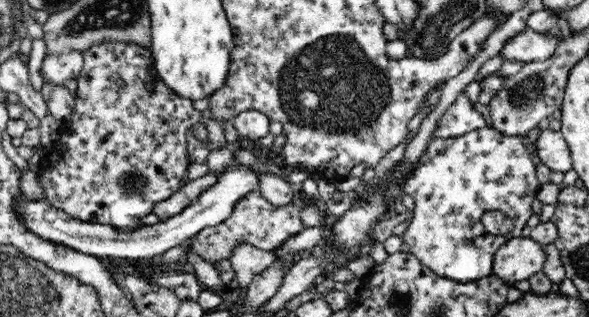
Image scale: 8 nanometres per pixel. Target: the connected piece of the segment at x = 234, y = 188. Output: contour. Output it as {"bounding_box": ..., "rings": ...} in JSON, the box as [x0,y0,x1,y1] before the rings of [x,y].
{"bounding_box":[16,159,260,261],"rings":[[[234,159],[223,169],[216,183],[209,186],[209,189],[201,192],[201,195],[185,207],[181,213],[166,219],[164,222],[156,222],[152,225],[142,225],[133,231],[119,231],[116,227],[109,224],[87,223],[81,221],[64,211],[53,207],[43,200],[29,200],[27,196],[21,194],[16,203],[16,211],[24,219],[26,227],[35,235],[71,247],[73,250],[80,251],[87,256],[102,257],[121,257],[128,261],[149,260],[161,256],[167,249],[181,245],[185,239],[192,238],[206,227],[213,227],[223,223],[233,211],[235,204],[246,198],[251,192],[260,189],[259,173],[255,173],[251,167],[236,162]]]}

